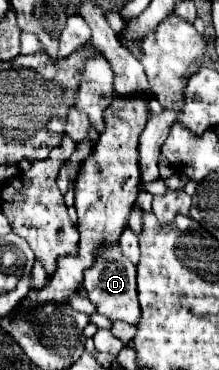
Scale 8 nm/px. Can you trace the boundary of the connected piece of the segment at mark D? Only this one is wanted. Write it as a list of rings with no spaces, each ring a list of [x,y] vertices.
[[[118,243],[98,251],[94,267],[86,269],[84,273],[84,289],[88,291],[88,299],[96,305],[96,311],[108,317],[110,321],[120,319],[132,325],[140,321],[140,305],[136,293],[136,267],[122,257]]]

